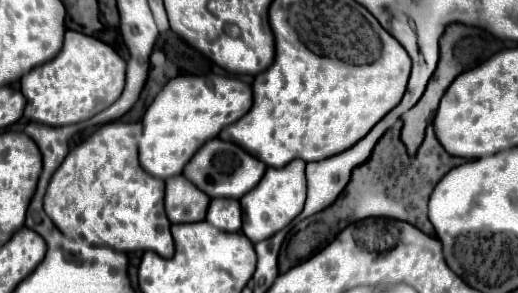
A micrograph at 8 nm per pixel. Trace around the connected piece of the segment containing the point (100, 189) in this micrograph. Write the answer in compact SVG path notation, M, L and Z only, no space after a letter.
M106 123L92 133L84 143L72 149L66 161L50 179L44 211L58 225L62 233L80 243L106 245L116 251L154 251L162 257L174 255L174 239L170 235L170 221L164 213L164 181L146 173L138 163L138 137L142 123Z

